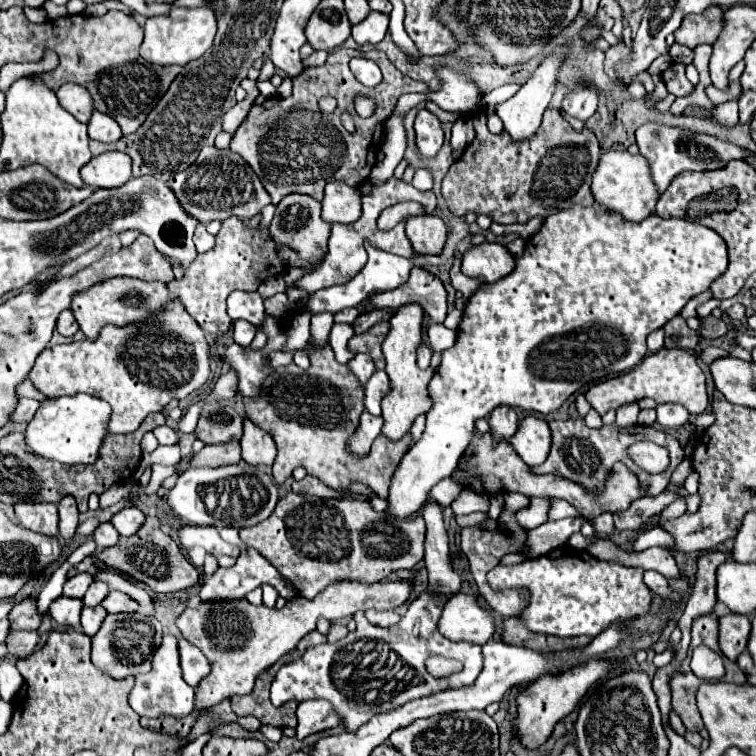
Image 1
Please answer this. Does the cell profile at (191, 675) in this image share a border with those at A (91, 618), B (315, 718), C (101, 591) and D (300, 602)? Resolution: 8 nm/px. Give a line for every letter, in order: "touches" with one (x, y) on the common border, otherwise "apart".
A: apart
B: apart
C: apart
D: touches (203, 654)

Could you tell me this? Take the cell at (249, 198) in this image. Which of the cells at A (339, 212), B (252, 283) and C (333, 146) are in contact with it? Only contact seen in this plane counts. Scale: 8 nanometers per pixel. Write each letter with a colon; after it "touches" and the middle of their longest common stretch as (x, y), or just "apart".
A: apart
B: touches (232, 216)
C: touches (253, 172)

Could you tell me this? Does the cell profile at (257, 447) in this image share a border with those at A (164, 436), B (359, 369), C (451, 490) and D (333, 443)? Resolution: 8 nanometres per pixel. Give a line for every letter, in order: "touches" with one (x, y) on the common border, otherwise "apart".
A: apart
B: apart
C: apart
D: touches (268, 433)

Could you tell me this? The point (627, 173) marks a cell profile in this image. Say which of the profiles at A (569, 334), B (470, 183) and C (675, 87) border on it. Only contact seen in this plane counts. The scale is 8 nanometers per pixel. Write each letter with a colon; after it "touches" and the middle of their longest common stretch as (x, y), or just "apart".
A: touches (620, 216)
B: touches (591, 179)
C: apart

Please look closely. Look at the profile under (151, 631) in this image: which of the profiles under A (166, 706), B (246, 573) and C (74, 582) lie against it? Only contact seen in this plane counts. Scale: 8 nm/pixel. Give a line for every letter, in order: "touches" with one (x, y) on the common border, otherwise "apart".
A: touches (152, 658)
B: apart
C: apart

